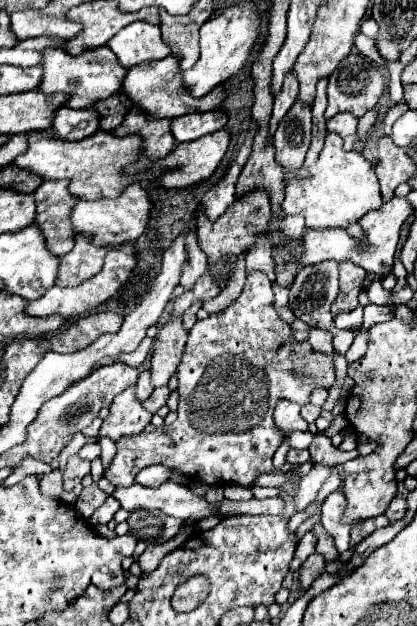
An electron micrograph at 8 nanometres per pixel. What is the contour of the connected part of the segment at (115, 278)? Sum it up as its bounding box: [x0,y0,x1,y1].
[26,242,138,318]

